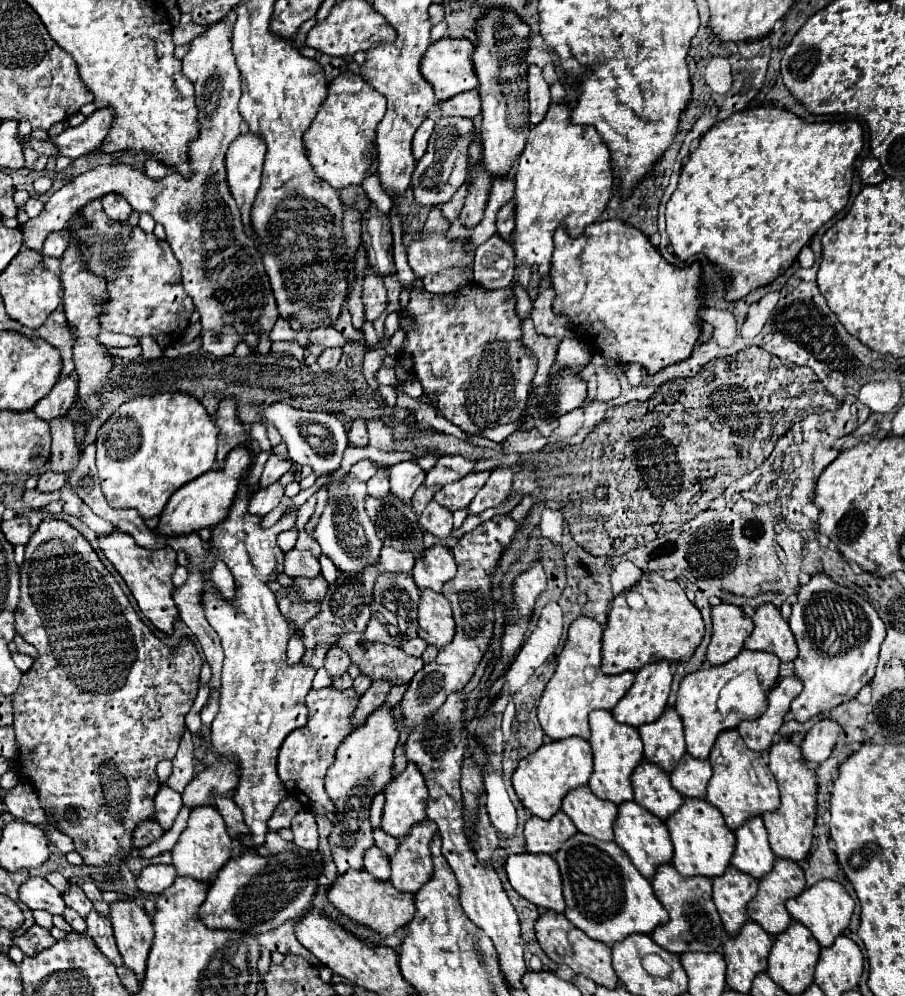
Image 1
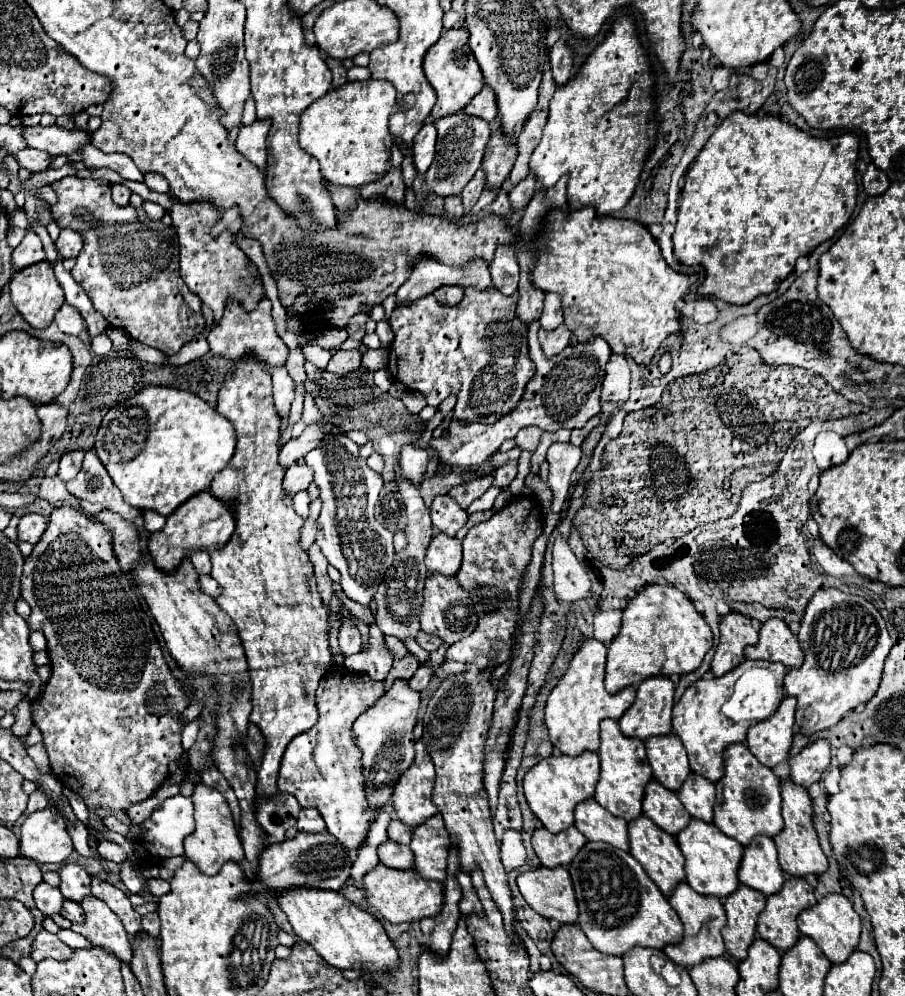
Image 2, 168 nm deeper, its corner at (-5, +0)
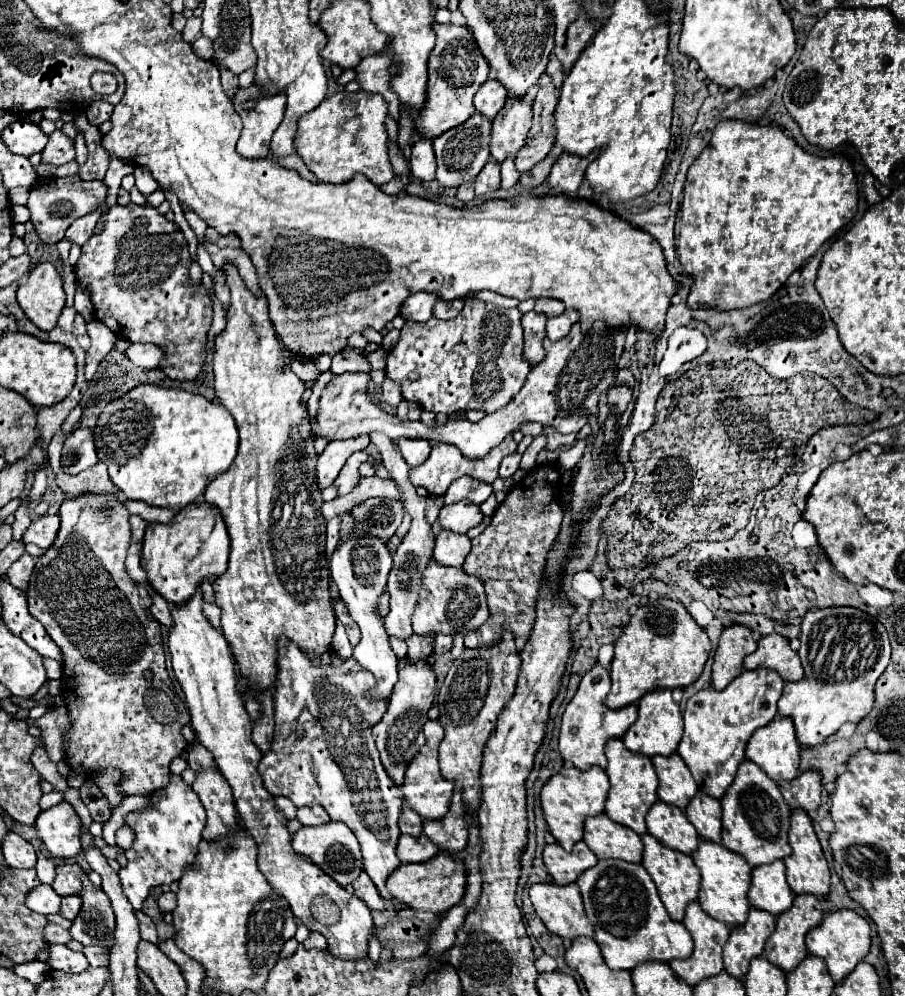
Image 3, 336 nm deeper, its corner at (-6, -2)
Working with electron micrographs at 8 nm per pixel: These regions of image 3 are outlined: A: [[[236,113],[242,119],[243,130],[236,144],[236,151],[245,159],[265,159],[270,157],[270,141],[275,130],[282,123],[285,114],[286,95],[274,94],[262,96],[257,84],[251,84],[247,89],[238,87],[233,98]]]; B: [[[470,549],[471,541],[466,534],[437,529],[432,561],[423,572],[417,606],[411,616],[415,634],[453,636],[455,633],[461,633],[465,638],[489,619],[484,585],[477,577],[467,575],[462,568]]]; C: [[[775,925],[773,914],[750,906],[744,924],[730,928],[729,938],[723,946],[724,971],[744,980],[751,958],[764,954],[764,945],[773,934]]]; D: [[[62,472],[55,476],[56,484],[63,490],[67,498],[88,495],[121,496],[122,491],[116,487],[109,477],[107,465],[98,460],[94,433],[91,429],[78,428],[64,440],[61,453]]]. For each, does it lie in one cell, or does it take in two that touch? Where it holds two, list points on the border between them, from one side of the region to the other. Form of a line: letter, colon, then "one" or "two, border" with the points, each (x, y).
A: one
B: two, border (432, 560), (445, 566), (461, 568)
C: one
D: two, border (98, 461), (76, 474), (62, 472)

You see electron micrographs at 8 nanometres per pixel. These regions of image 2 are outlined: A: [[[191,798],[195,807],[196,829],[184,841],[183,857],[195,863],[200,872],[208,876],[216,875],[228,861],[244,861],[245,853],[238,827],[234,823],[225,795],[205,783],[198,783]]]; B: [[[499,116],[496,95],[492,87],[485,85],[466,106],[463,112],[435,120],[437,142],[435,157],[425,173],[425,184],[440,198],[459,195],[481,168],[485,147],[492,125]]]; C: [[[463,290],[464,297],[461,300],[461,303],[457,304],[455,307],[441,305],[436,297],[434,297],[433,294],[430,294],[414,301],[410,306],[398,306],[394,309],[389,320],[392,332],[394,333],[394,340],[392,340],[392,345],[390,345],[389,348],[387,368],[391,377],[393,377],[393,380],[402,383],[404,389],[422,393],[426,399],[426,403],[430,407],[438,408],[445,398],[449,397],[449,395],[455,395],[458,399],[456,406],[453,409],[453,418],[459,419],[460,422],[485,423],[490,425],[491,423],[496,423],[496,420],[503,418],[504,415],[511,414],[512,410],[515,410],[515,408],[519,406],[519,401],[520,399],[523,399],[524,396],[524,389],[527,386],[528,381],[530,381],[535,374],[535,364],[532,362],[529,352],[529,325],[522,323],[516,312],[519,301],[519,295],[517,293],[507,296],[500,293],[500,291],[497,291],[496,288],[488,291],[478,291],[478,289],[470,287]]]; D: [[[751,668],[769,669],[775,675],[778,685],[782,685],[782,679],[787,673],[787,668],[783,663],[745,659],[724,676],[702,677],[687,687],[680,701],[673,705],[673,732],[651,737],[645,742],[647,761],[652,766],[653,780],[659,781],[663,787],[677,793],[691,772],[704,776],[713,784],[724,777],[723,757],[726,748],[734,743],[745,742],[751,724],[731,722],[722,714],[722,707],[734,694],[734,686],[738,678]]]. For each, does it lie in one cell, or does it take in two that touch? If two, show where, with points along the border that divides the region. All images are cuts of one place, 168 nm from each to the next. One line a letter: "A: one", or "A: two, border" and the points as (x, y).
A: one
B: two, border (462, 112), (479, 116), (492, 123)
C: one
D: two, border (672, 733), (680, 739), (688, 757), (689, 769), (691, 771)

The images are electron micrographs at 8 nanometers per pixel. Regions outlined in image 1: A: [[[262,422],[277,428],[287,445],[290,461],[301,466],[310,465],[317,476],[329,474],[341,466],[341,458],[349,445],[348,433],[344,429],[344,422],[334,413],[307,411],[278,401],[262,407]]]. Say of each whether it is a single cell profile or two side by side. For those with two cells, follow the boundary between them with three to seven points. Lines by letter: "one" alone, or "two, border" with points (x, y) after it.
A: one

